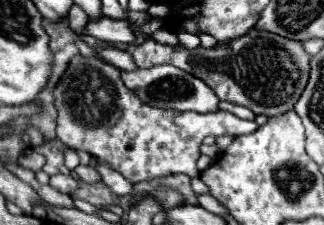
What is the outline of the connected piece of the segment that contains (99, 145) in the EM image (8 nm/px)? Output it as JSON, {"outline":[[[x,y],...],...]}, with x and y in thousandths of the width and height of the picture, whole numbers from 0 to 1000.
{"outline":[[[235,240],[185,364],[167,382],[167,471],[179,489],[173,524],[173,604],[179,622],[222,658],[222,667],[259,667],[278,693],[290,693],[309,720],[327,720],[346,756],[370,764],[389,800],[401,809],[444,809],[444,800],[475,800],[475,791],[506,791],[525,773],[580,773],[605,782],[605,711],[617,693],[611,649],[636,604],[747,604],[772,596],[796,569],[790,542],[741,533],[716,516],[710,498],[642,498],[642,507],[611,507],[611,498],[531,498],[531,489],[500,489],[444,462],[407,400],[395,400],[370,347],[370,311],[309,258],[265,258],[253,240]]]}

